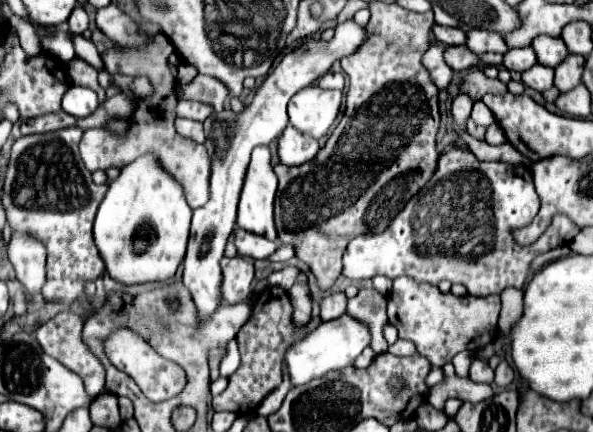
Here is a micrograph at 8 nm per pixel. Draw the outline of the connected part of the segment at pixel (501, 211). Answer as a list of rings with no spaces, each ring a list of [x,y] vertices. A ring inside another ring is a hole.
[[[452,148],[450,152],[440,154],[438,166],[428,180],[428,184],[410,200],[402,212],[392,220],[392,224],[382,232],[382,234],[360,234],[354,240],[350,240],[346,252],[344,252],[344,270],[342,276],[348,280],[370,280],[378,274],[388,276],[388,278],[398,278],[398,276],[410,276],[416,282],[428,282],[428,284],[438,284],[440,280],[450,280],[454,284],[466,286],[468,294],[472,296],[490,296],[490,294],[502,294],[504,288],[524,288],[526,276],[530,262],[556,246],[562,246],[566,240],[564,236],[548,236],[548,238],[538,238],[532,246],[518,246],[512,240],[512,228],[522,228],[530,224],[530,220],[538,212],[538,194],[534,190],[532,182],[532,172],[526,166],[512,166],[506,162],[482,162],[478,160],[468,148]],[[420,200],[428,200],[428,218],[422,218],[422,214],[416,214],[414,208]],[[444,208],[458,208],[458,216],[450,216],[448,220],[438,214]]]

